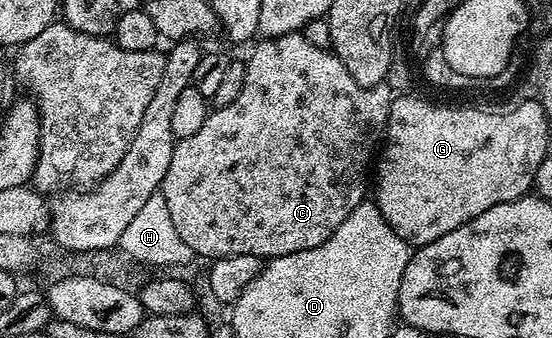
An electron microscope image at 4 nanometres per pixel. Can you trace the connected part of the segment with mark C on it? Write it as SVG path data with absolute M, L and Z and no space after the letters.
M304 34L274 35L260 40L262 43L244 60L245 76L243 89L239 89L239 97L231 101L231 105L210 110L207 121L191 137L176 140L171 153L171 165L167 165L167 173L161 182L160 195L167 201L167 210L171 213L171 222L179 233L182 244L189 247L205 261L222 259L223 257L239 257L239 253L247 253L259 257L263 261L278 259L287 253L299 253L303 249L315 249L315 245L323 245L343 221L355 209L355 205L366 202L365 190L371 187L371 164L375 152L385 135L385 127L389 123L389 105L391 94L388 86L364 87L347 73L343 61L334 55L332 50L324 51L311 45Z

